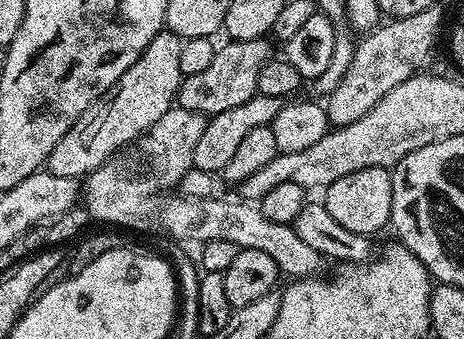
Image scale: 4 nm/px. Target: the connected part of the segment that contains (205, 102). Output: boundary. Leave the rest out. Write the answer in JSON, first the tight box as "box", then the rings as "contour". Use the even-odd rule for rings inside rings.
{"box":[176,37,274,115],"contour":[[[265,37],[250,41],[229,39],[226,42],[218,48],[215,60],[203,72],[182,77],[176,100],[180,108],[212,115],[219,111],[231,111],[231,107],[239,107],[239,103],[247,103],[247,99],[256,95],[259,71],[263,71],[265,64],[274,56],[274,46]]]}

